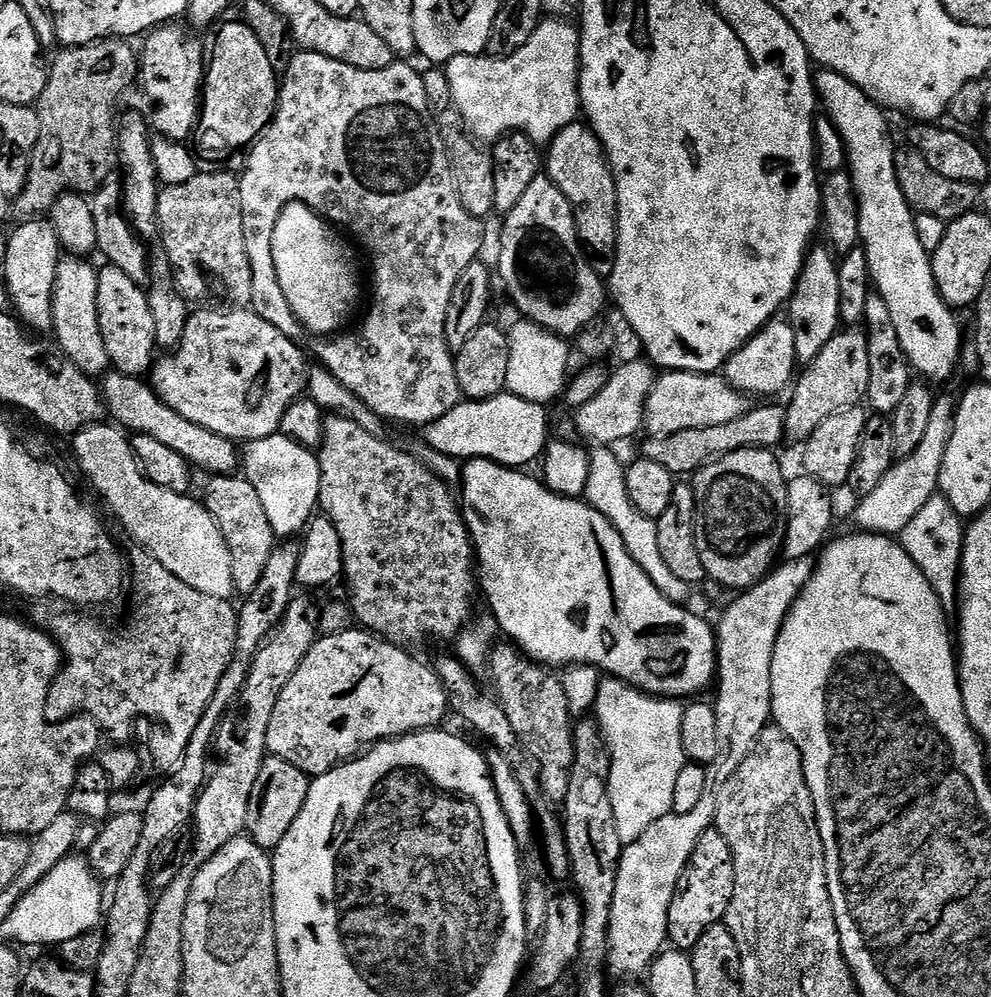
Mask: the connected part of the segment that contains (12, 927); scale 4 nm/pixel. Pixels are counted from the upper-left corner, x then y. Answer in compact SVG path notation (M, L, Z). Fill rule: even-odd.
M79 854L68 856L38 886L28 888L25 896L12 908L4 928L17 945L52 944L59 946L66 938L93 931L101 923L106 908L106 892L100 889L102 880L93 865Z

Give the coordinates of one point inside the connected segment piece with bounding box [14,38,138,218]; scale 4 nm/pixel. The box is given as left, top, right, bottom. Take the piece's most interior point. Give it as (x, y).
(77, 150)

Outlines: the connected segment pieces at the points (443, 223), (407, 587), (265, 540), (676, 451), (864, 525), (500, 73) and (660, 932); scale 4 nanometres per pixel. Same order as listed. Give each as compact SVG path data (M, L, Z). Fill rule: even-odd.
M297 51L297 56L292 61L287 61L282 72L282 83L280 85L280 101L276 104L276 115L272 123L268 125L263 136L251 145L247 153L244 167L239 173L240 197L242 198L242 228L246 234L246 255L250 258L250 275L252 302L251 311L256 312L270 326L278 326L282 334L293 338L299 337L302 332L302 325L292 314L292 308L286 303L286 294L282 294L282 286L276 277L274 270L274 254L272 253L272 239L274 238L274 226L287 204L301 203L308 204L315 212L320 213L329 224L337 229L343 230L357 245L368 248L368 256L372 259L372 305L364 316L360 328L353 332L341 331L331 338L320 338L316 344L316 356L319 363L346 390L350 390L361 400L374 414L382 419L396 424L417 424L423 426L442 418L442 414L450 414L454 406L461 403L460 387L458 386L458 374L456 373L456 357L453 349L449 348L446 342L446 310L450 310L450 294L454 294L454 286L466 270L466 266L477 263L480 251L484 248L484 228L481 217L471 216L462 206L462 198L456 189L456 179L452 173L452 157L448 155L448 145L445 137L440 137L440 128L436 125L434 109L426 98L426 86L424 77L418 71L408 65L408 62L394 62L382 70L358 70L341 60L326 58L317 52Z
M325 415L324 436L318 449L318 508L334 522L342 542L342 580L348 583L347 599L355 623L361 629L401 646L432 639L452 642L473 619L472 595L478 592L474 545L457 493L455 496L448 489L451 488L449 481L440 479L419 456L408 452L395 448L388 440L379 440L349 416Z
M213 475L209 480L212 481L204 488L202 503L228 539L236 592L247 594L258 586L258 578L262 578L262 570L266 570L266 562L270 562L278 537L270 526L270 518L266 518L266 509L262 506L262 498L258 498L258 490L254 490L252 483L243 475Z
M764 402L761 408L749 407L748 413L742 418L734 418L734 422L726 422L726 426L706 426L702 430L678 430L678 434L669 436L652 436L644 444L643 459L653 460L666 470L670 470L677 478L695 474L707 464L717 460L719 456L730 454L743 448L775 449L776 443L784 440L784 411L776 402Z
M937 395L934 402L934 411L930 413L930 427L926 429L926 438L922 438L918 450L914 454L897 459L892 465L892 469L882 478L881 484L878 485L870 494L859 497L860 505L856 508L856 525L855 527L861 532L876 532L880 536L899 537L902 530L906 530L906 525L918 515L918 510L930 502L930 498L937 495L940 486L940 475L942 474L942 458L946 458L946 446L950 446L950 434L954 430L956 421L957 397Z
M564 18L541 19L538 30L534 30L530 42L526 42L526 46L522 46L511 56L499 58L491 54L455 56L448 61L446 71L452 87L455 111L460 111L465 124L463 127L480 142L485 142L484 140L495 142L510 132L525 132L536 144L547 146L562 129L577 123L582 112L580 33L575 23Z
M710 790L702 802L698 802L698 806L679 821L680 832L684 836L676 836L678 820L675 815L669 814L654 822L642 838L625 844L618 866L618 886L614 890L608 931L608 968L615 975L617 972L624 976L629 972L632 975L629 977L643 977L660 955L668 940L668 915L674 890L690 862L690 854L694 854L694 846L698 846L698 836L704 833L705 828L713 827L715 818L716 792Z

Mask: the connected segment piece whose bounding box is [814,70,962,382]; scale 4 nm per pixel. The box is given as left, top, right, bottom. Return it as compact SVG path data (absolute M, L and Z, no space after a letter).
M817 71L814 83L817 97L822 101L823 111L834 122L834 126L838 126L846 142L847 167L851 171L854 190L860 203L860 244L870 262L875 291L882 298L886 298L886 306L890 306L890 318L894 318L898 338L902 338L902 350L907 354L908 362L913 369L919 375L921 372L924 375L921 377L928 382L948 380L956 364L958 368L958 361L962 356L960 324L956 321L957 313L940 297L936 288L931 255L922 246L922 238L916 229L914 209L908 202L908 195L900 188L900 175L896 172L898 145L892 141L892 132L888 129L887 118L884 117L885 109L840 72Z

